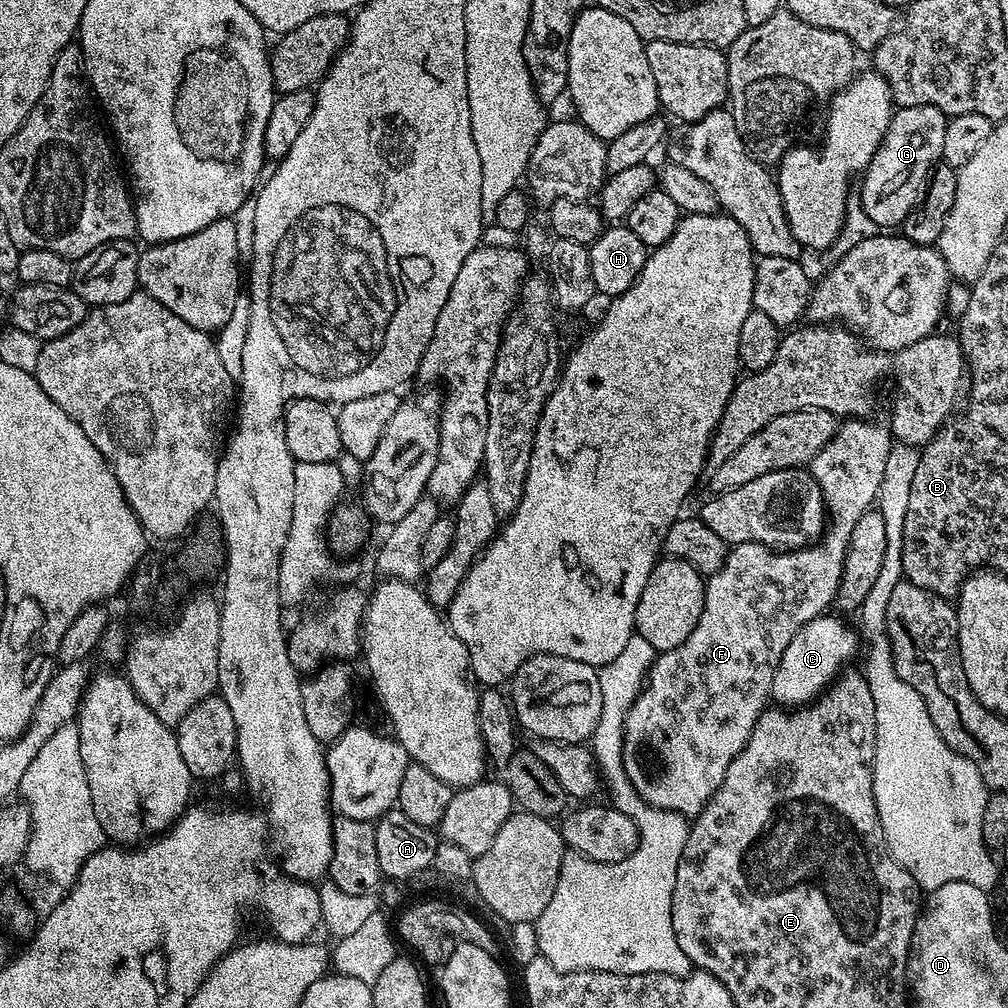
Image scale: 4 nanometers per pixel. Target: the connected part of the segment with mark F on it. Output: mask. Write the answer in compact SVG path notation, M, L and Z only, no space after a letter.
M868 418L845 419L837 427L836 435L833 436L832 441L810 461L810 471L818 482L820 493L823 494L827 511L830 513L830 523L827 525L822 539L806 548L784 551L765 548L763 544L735 545L729 551L722 570L707 577L704 586L704 609L698 618L698 626L694 626L690 638L686 638L686 642L682 642L682 646L657 655L656 663L648 672L648 679L640 697L632 704L632 709L629 710L628 718L624 723L624 755L622 760L624 773L630 777L636 786L636 795L640 796L649 808L661 808L664 812L678 812L685 818L699 816L700 811L708 804L708 799L722 786L730 762L734 762L736 755L746 747L748 740L752 737L752 731L756 729L758 718L769 703L772 679L776 673L776 667L780 664L782 654L786 654L786 646L790 646L794 634L798 634L800 628L806 627L816 616L825 615L826 610L833 607L836 591L840 588L840 579L844 573L844 559L848 553L848 543L854 534L858 518L862 518L862 514L869 511L877 503L880 495L880 483L886 470L886 458L894 443L893 437L885 425L883 428L882 425L871 424L870 421L871 419Z

